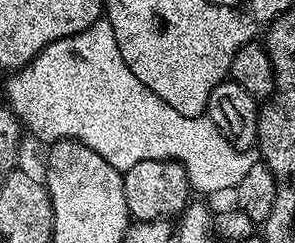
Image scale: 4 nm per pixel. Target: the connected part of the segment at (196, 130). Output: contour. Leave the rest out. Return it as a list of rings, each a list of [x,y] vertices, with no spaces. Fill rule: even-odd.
[[[101,18],[84,32],[69,34],[38,52],[31,63],[18,71],[19,108],[17,116],[25,125],[26,131],[32,132],[39,140],[80,140],[91,150],[97,150],[109,166],[125,173],[137,162],[146,160],[175,160],[187,171],[192,189],[198,192],[227,192],[235,190],[257,161],[254,151],[233,146],[213,126],[208,116],[182,116],[173,110],[153,90],[149,90],[129,70],[121,50],[117,46],[117,34],[106,18]]]

